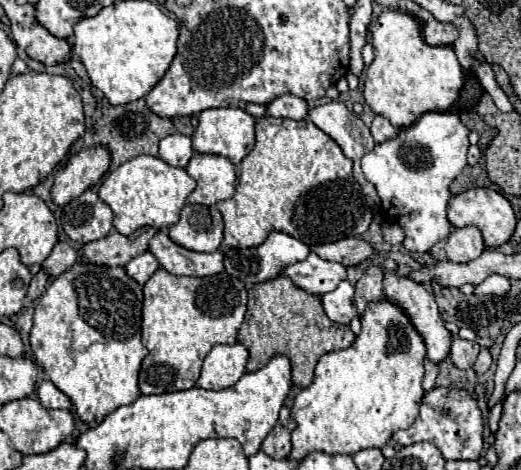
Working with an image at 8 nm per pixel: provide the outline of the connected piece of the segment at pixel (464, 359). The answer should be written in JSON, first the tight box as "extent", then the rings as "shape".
{"extent":[451,338,479,368],"shape":[[[453,338],[451,344],[451,362],[457,368],[471,368],[473,362],[477,360],[479,354],[479,344],[477,342],[469,342],[469,340],[461,340],[461,338]]]}

